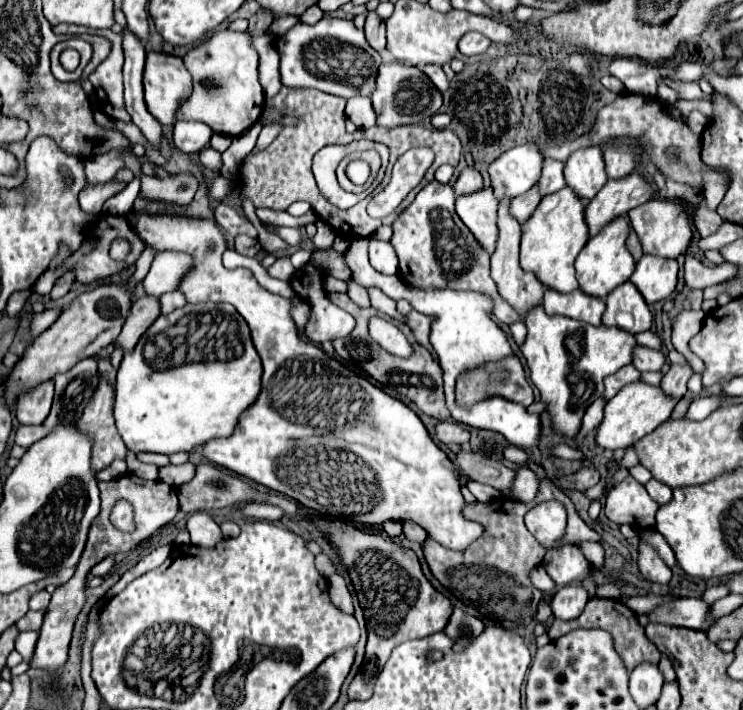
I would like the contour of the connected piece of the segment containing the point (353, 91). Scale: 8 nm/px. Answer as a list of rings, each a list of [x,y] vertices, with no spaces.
[[[324,16],[316,24],[298,22],[286,34],[276,36],[274,46],[280,54],[280,80],[284,86],[314,88],[340,98],[372,96],[376,90],[380,56],[352,20]]]

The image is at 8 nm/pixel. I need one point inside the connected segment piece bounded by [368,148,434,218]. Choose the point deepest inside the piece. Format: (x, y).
(410, 167)

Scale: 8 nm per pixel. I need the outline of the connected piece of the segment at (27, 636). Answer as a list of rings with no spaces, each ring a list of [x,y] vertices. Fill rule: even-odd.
[[[20,632],[16,636],[16,650],[22,654],[24,662],[30,662],[32,654],[34,654],[34,646],[36,646],[36,640],[38,640],[38,632]]]

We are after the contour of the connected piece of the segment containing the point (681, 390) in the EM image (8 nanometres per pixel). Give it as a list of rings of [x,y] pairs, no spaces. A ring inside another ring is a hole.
[[[672,364],[670,370],[664,374],[660,388],[664,390],[666,396],[680,400],[688,392],[686,390],[686,382],[688,382],[690,376],[692,376],[692,368],[690,366],[676,366],[676,364]]]

